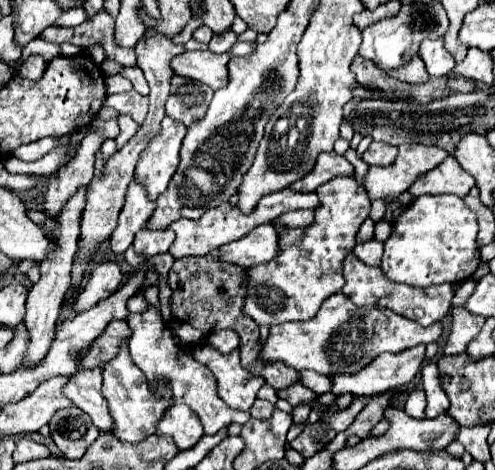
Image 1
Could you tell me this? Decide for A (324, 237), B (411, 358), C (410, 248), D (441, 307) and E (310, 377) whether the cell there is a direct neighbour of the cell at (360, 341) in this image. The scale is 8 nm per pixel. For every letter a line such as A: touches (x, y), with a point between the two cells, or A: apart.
A: touches (311, 317)
B: touches (374, 359)
C: apart
D: touches (388, 309)
E: touches (314, 371)

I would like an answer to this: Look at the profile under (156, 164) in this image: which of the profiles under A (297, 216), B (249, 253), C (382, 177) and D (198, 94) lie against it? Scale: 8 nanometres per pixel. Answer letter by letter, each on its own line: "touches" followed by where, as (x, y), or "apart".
A: apart
B: apart
C: apart
D: touches (176, 120)

